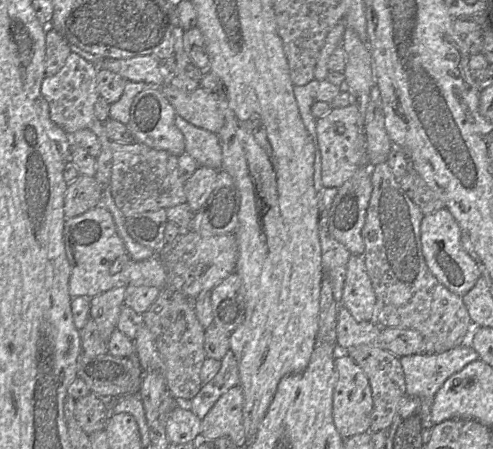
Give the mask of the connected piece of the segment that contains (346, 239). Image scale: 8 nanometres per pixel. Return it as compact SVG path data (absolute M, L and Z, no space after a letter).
M369 162L361 165L351 178L337 188L337 194L328 211L328 231L330 235L341 243L351 255L362 257L365 244L361 230L365 223L367 207L372 193L371 174L372 168Z

